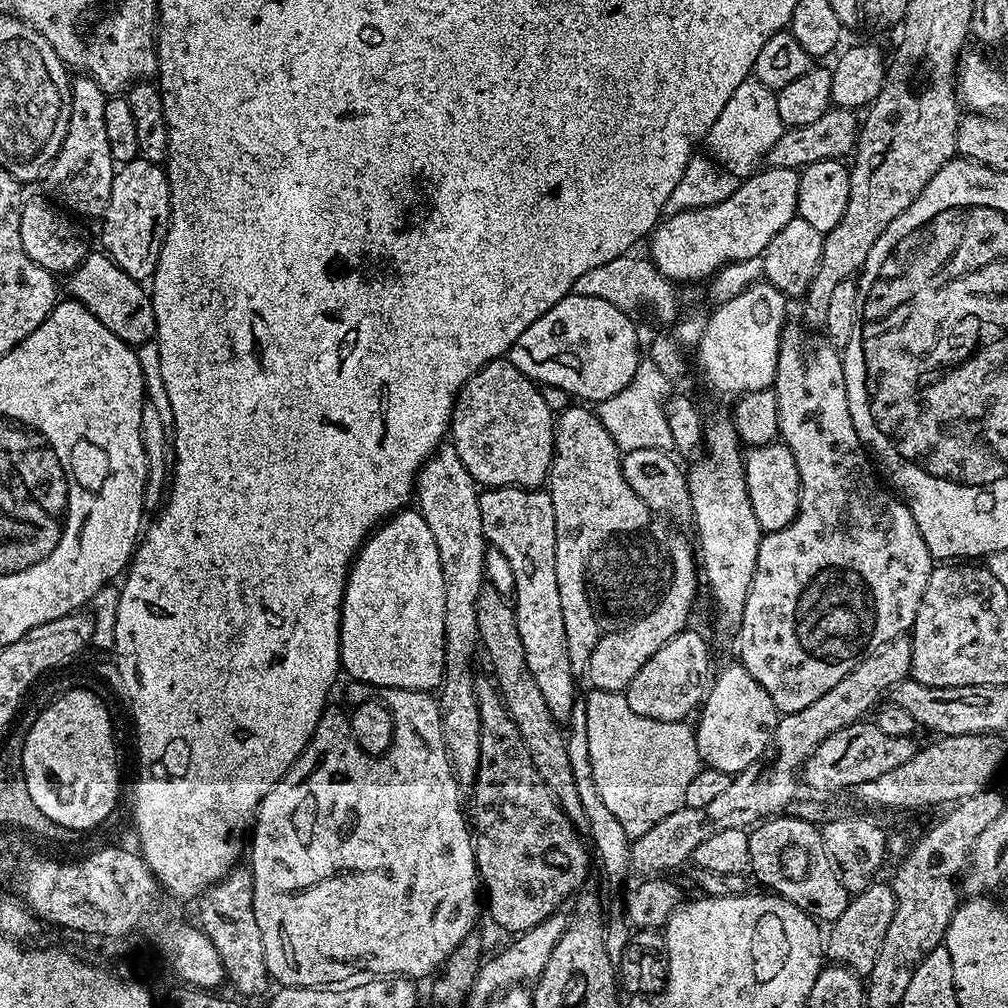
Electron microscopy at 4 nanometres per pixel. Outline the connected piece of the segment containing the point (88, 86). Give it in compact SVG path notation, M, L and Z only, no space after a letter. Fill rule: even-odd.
M84 74L71 81L70 122L66 138L56 157L42 177L42 185L53 201L60 200L68 209L80 216L101 217L109 205L114 161L110 154L110 141L106 139L106 93Z

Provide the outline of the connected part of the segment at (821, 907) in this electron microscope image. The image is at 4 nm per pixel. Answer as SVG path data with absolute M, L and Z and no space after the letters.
M777 814L755 825L748 832L748 841L751 875L760 879L765 889L783 896L817 922L836 920L846 910L849 892L843 888L840 873L824 849L821 829L813 821Z

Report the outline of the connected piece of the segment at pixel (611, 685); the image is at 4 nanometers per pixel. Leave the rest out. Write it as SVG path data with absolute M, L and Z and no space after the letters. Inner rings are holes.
M676 540L672 544L672 556L670 552L670 579L664 589L659 604L642 620L637 620L634 631L625 630L615 632L598 646L594 646L594 654L590 654L586 677L592 683L593 689L601 692L624 692L632 679L646 666L646 662L659 648L670 638L674 638L679 632L689 627L688 615L692 612L692 603L696 600L696 572L698 576L698 556L684 540Z

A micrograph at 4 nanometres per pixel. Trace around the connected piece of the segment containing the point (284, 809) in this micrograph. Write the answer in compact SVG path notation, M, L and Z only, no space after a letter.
M409 688L391 689L390 696L393 738L384 755L372 756L363 752L352 736L349 713L345 709L343 712L340 708L329 706L324 709L304 753L288 767L288 773L280 777L256 809L254 831L250 836L254 918L258 918L258 930L262 930L262 946L266 946L269 977L273 981L280 980L276 982L281 985L318 986L342 982L342 978L350 978L359 972L371 972L374 976L431 977L447 960L449 954L475 929L472 927L476 924L476 888L478 892L476 849L465 805L464 808L460 805L462 789L456 775L452 773L452 763L446 750L440 701L432 692L415 692Z

